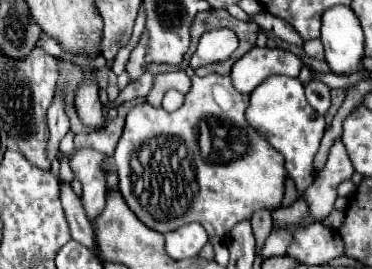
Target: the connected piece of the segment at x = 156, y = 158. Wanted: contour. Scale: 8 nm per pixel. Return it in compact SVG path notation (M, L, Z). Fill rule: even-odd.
M209 73L207 77L191 77L191 89L185 95L185 101L173 113L167 113L161 107L155 109L147 103L129 111L113 161L117 161L119 191L123 199L147 227L167 233L185 223L197 221L205 227L209 237L227 237L239 221L251 219L253 211L279 207L285 181L283 155L275 151L261 133L253 131L245 123L245 115L241 115L241 111L247 105L249 97L237 93L229 77Z

